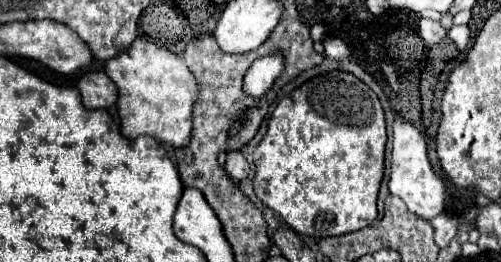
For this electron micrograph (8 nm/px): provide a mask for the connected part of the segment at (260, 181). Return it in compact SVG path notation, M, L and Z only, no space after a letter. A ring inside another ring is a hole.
M351 72L319 74L283 96L269 120L267 132L253 154L253 190L257 198L299 234L339 236L367 228L377 218L377 196L385 172L385 112L377 94Z

